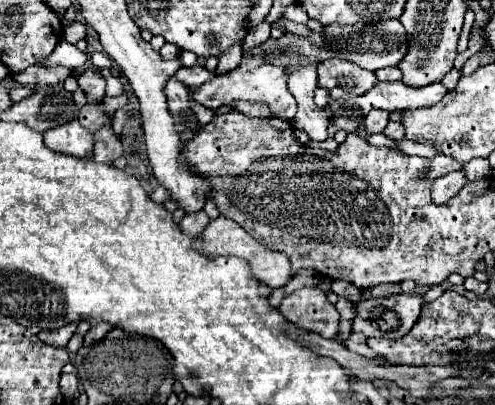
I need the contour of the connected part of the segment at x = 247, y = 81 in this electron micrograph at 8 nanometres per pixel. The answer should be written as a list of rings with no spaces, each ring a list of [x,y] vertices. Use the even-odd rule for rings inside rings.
[[[268,39],[266,43],[262,43],[260,47],[252,49],[248,55],[280,55],[280,67],[278,65],[270,65],[270,63],[258,63],[256,59],[252,57],[244,57],[242,63],[222,75],[222,77],[214,77],[206,83],[202,83],[200,87],[194,87],[192,89],[192,99],[204,107],[210,107],[210,109],[218,109],[222,105],[228,105],[232,101],[262,101],[266,105],[270,105],[272,109],[272,115],[276,117],[282,117],[282,119],[294,119],[294,113],[296,113],[296,101],[294,97],[290,95],[288,87],[286,87],[286,63],[288,63],[288,47],[278,41],[278,39]]]

